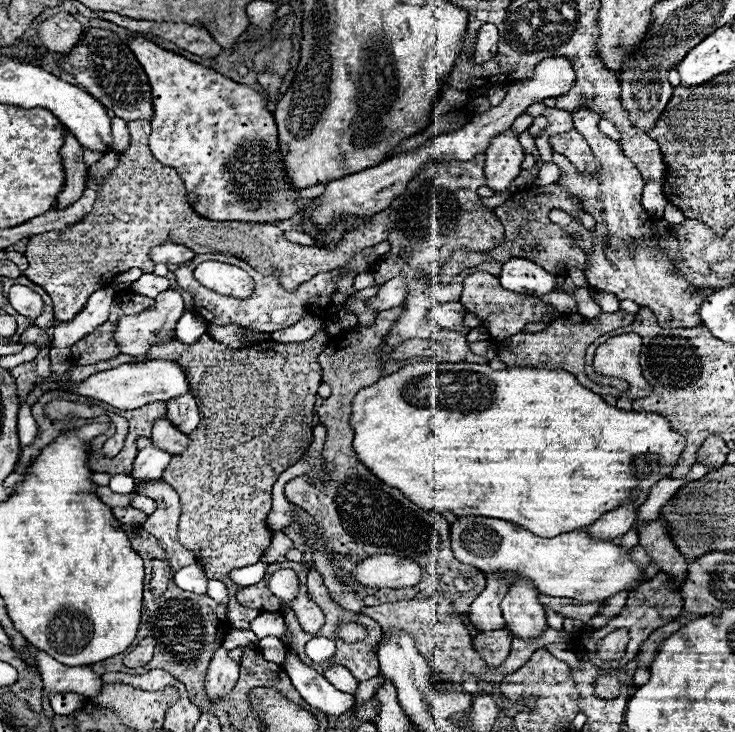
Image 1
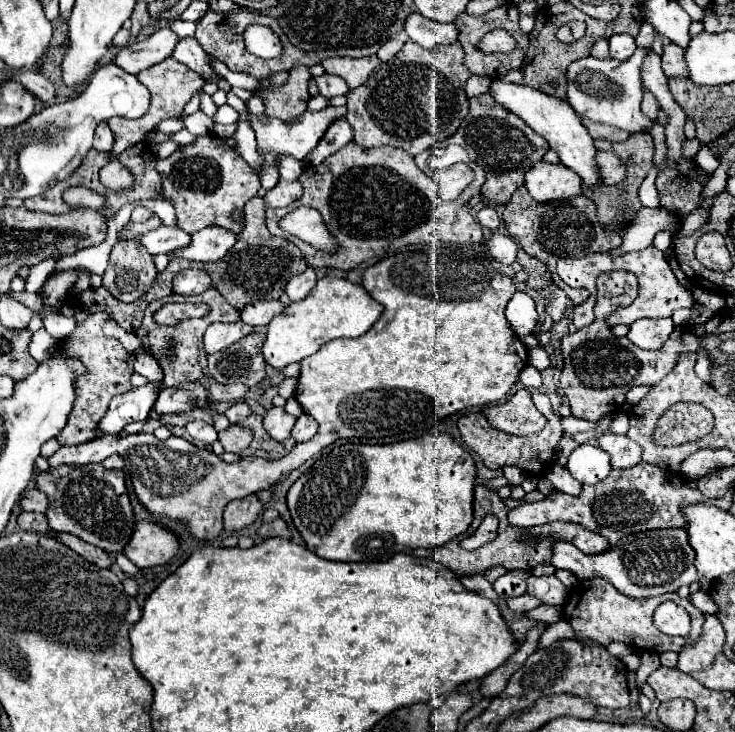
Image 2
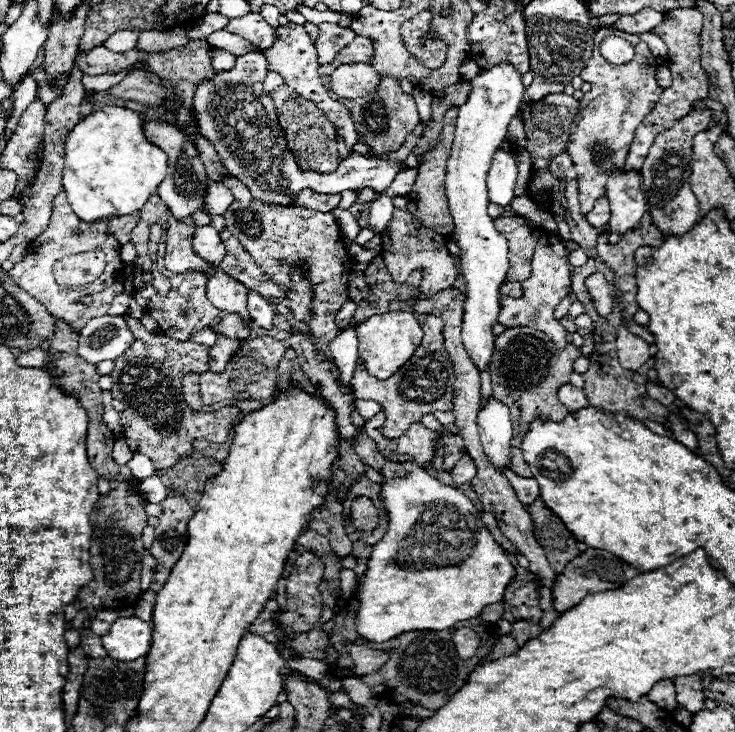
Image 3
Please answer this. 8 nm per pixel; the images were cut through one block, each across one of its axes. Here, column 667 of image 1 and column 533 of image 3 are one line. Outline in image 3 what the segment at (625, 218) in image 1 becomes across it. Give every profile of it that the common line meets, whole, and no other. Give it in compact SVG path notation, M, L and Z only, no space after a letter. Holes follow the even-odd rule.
M542 232L536 242L534 256L532 256L532 274L528 280L522 282L524 296L522 298L502 296L498 322L504 324L506 328L530 326L534 330L542 330L552 338L556 348L564 348L566 346L566 328L562 328L558 324L558 320L554 320L554 310L560 304L560 300L564 300L570 294L570 272L572 272L572 266L568 262L568 250L562 244L562 240L556 234Z

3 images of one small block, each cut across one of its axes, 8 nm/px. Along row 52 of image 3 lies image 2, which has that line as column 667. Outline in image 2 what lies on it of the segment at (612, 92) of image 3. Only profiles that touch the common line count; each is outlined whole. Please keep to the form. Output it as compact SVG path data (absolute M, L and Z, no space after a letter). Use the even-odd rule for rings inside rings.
M602 578L580 580L570 590L568 600L564 604L564 618L570 622L570 626L576 632L576 638L580 642L592 640L592 642L598 642L602 646L608 646L610 642L624 642L628 646L636 646L638 650L648 650L648 652L656 652L656 654L680 652L684 646L694 644L700 638L702 624L704 624L704 614L690 602L690 598L682 598L682 596L678 596L678 592L668 592L668 594L662 594L662 596L650 596L650 598L638 600L638 598L628 598L628 596L620 594L618 590L614 590L614 586L610 586L610 582L606 582ZM666 600L676 602L678 606L686 608L686 612L690 614L692 630L686 638L668 636L654 626L652 614Z

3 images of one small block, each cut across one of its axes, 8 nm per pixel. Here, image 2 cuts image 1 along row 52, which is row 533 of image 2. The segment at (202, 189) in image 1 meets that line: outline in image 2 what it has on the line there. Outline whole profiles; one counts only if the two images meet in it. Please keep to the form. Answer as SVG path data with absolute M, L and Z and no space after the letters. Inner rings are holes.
M140 520L124 554L138 568L144 570L166 564L178 552L178 548L180 548L180 538L174 532L152 520Z

